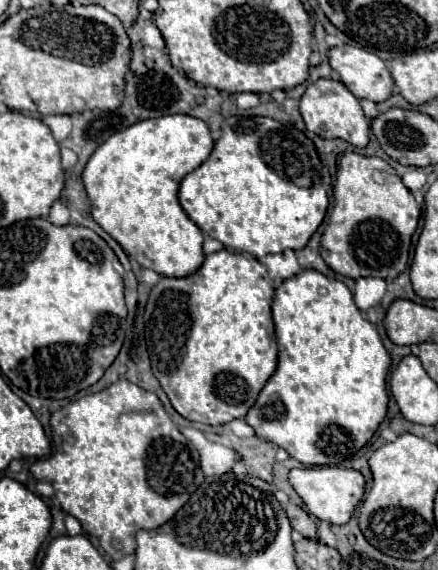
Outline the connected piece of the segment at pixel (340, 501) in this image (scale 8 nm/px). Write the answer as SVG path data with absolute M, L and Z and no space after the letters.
M307 467L307 469L293 469L289 473L289 483L297 491L297 495L307 505L307 511L315 515L321 521L327 521L331 525L345 525L357 503L361 501L365 493L365 479L355 469L341 467Z

